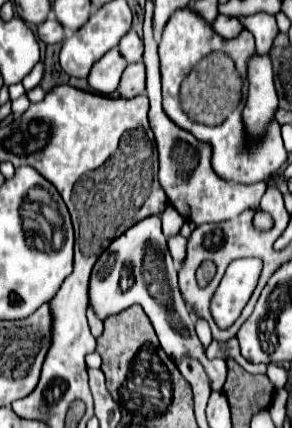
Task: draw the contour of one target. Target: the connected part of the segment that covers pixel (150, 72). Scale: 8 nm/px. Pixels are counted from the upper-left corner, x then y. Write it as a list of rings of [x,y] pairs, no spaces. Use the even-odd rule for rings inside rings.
[[[156,41],[154,45],[146,45],[144,51],[144,65],[146,65],[146,95],[150,99],[150,113],[148,113],[148,121],[150,127],[154,131],[156,137],[156,147],[158,147],[158,181],[168,197],[168,203],[186,219],[192,221],[194,225],[202,225],[202,223],[222,223],[224,219],[232,219],[238,217],[242,211],[258,207],[264,191],[266,191],[266,183],[254,183],[254,185],[240,185],[240,183],[226,183],[224,179],[218,179],[218,175],[214,175],[214,169],[210,165],[210,157],[208,157],[208,145],[200,143],[198,139],[194,139],[194,135],[190,135],[188,131],[180,129],[176,123],[172,123],[168,119],[168,115],[162,111],[162,97],[160,97],[160,71],[158,71],[158,55],[156,55]],[[186,143],[196,151],[198,163],[194,167],[192,173],[188,173],[188,177],[182,177],[178,163],[174,161],[174,147]]]

